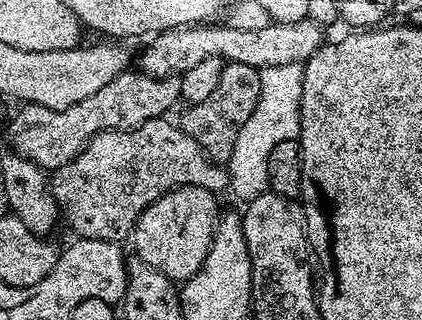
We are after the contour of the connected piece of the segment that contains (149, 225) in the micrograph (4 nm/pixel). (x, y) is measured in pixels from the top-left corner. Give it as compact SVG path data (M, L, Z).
M176 187L173 191L168 191L163 197L159 197L139 217L139 221L133 227L131 244L135 250L136 258L143 260L151 269L159 269L169 279L174 281L184 281L197 273L207 257L207 253L213 244L213 235L217 232L217 211L218 196L212 191L202 187Z

